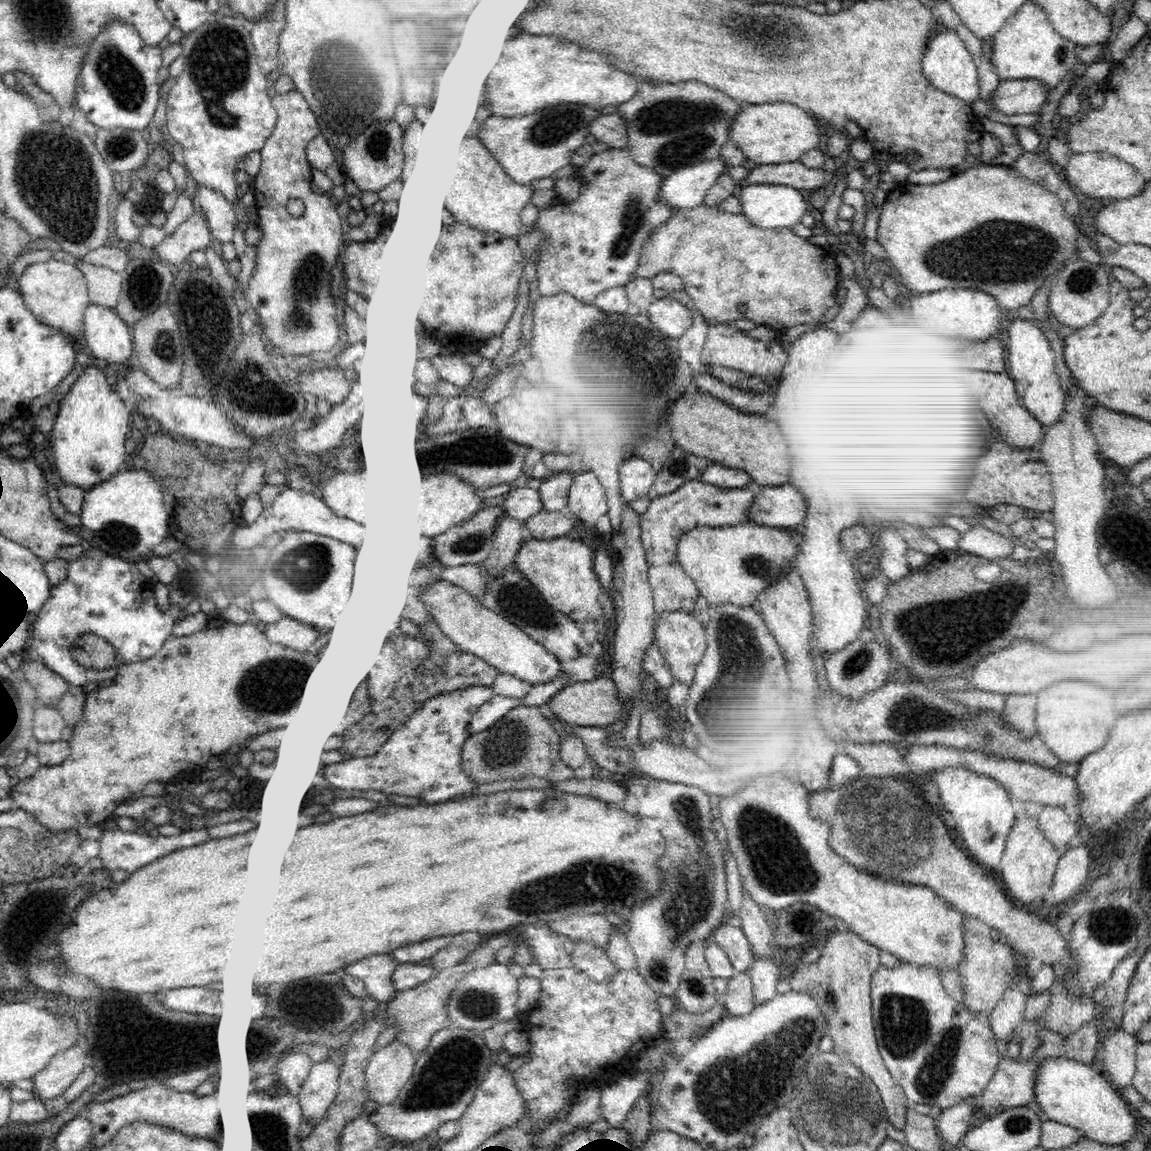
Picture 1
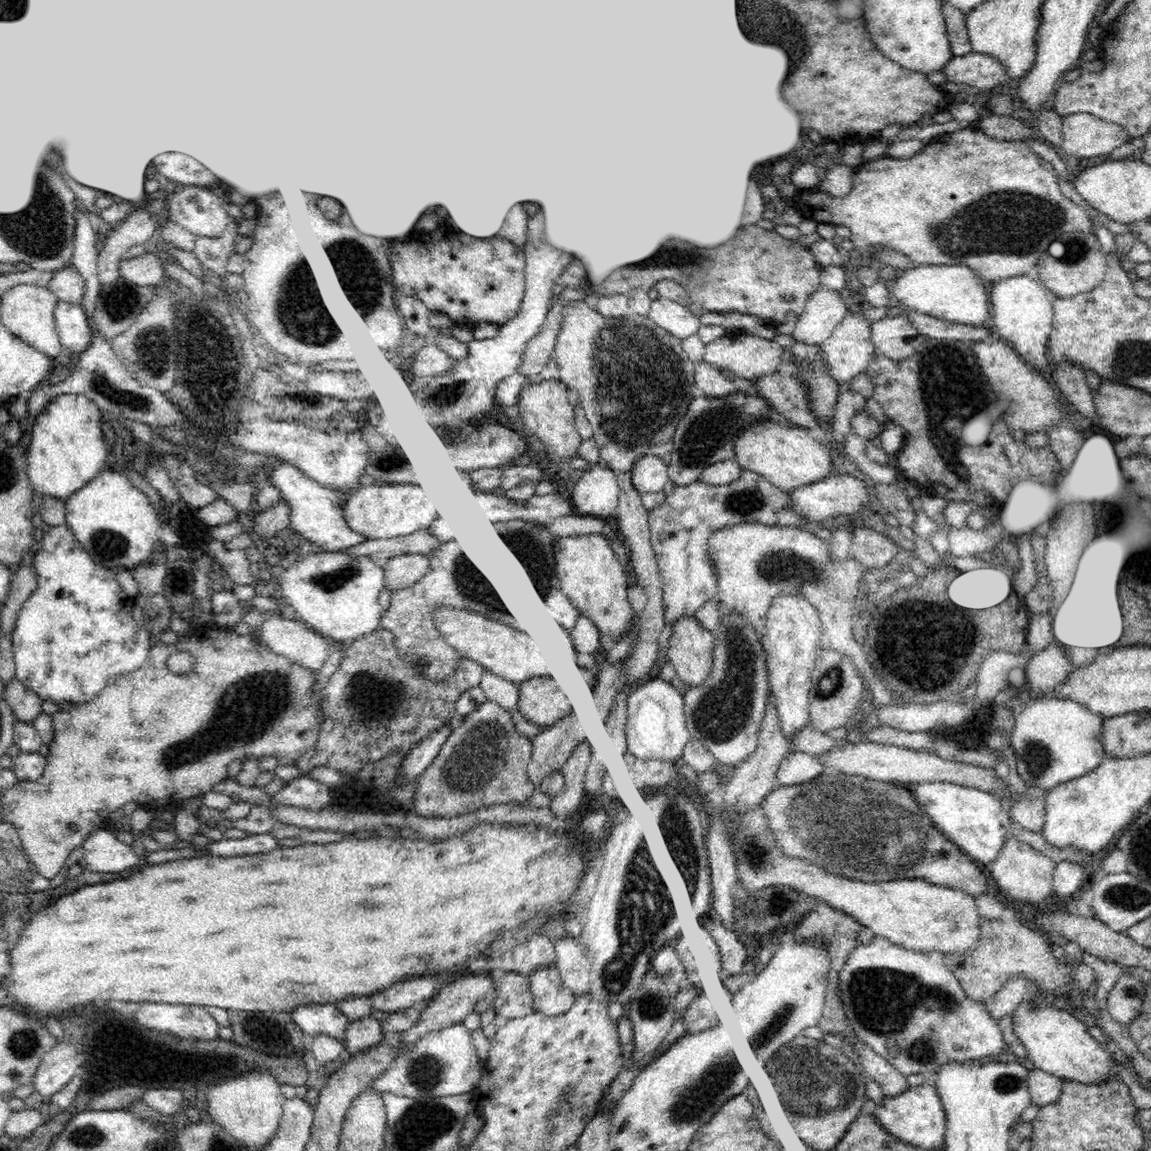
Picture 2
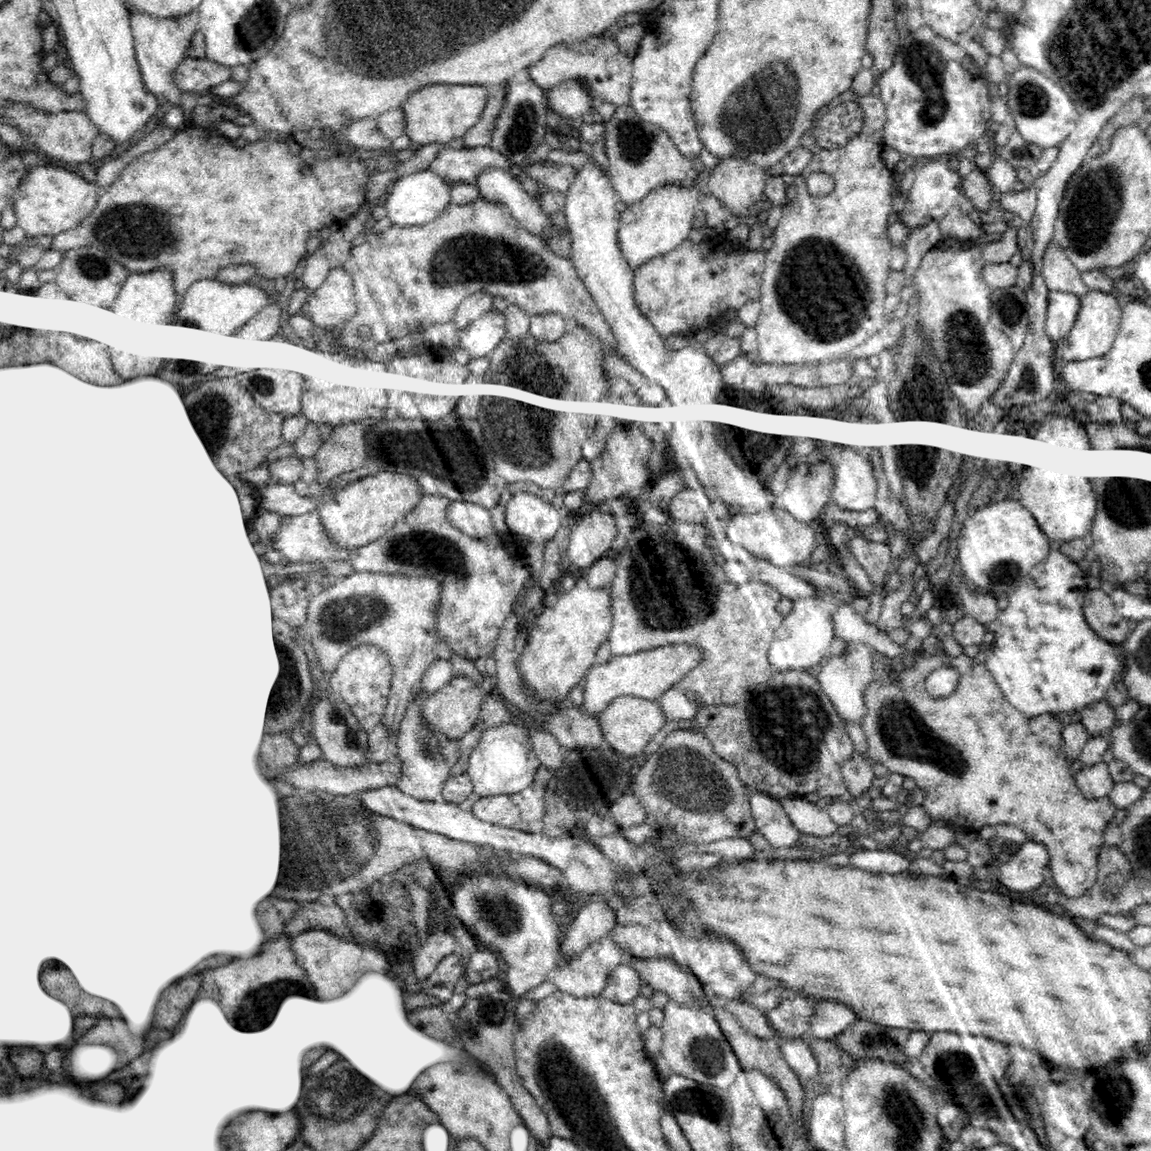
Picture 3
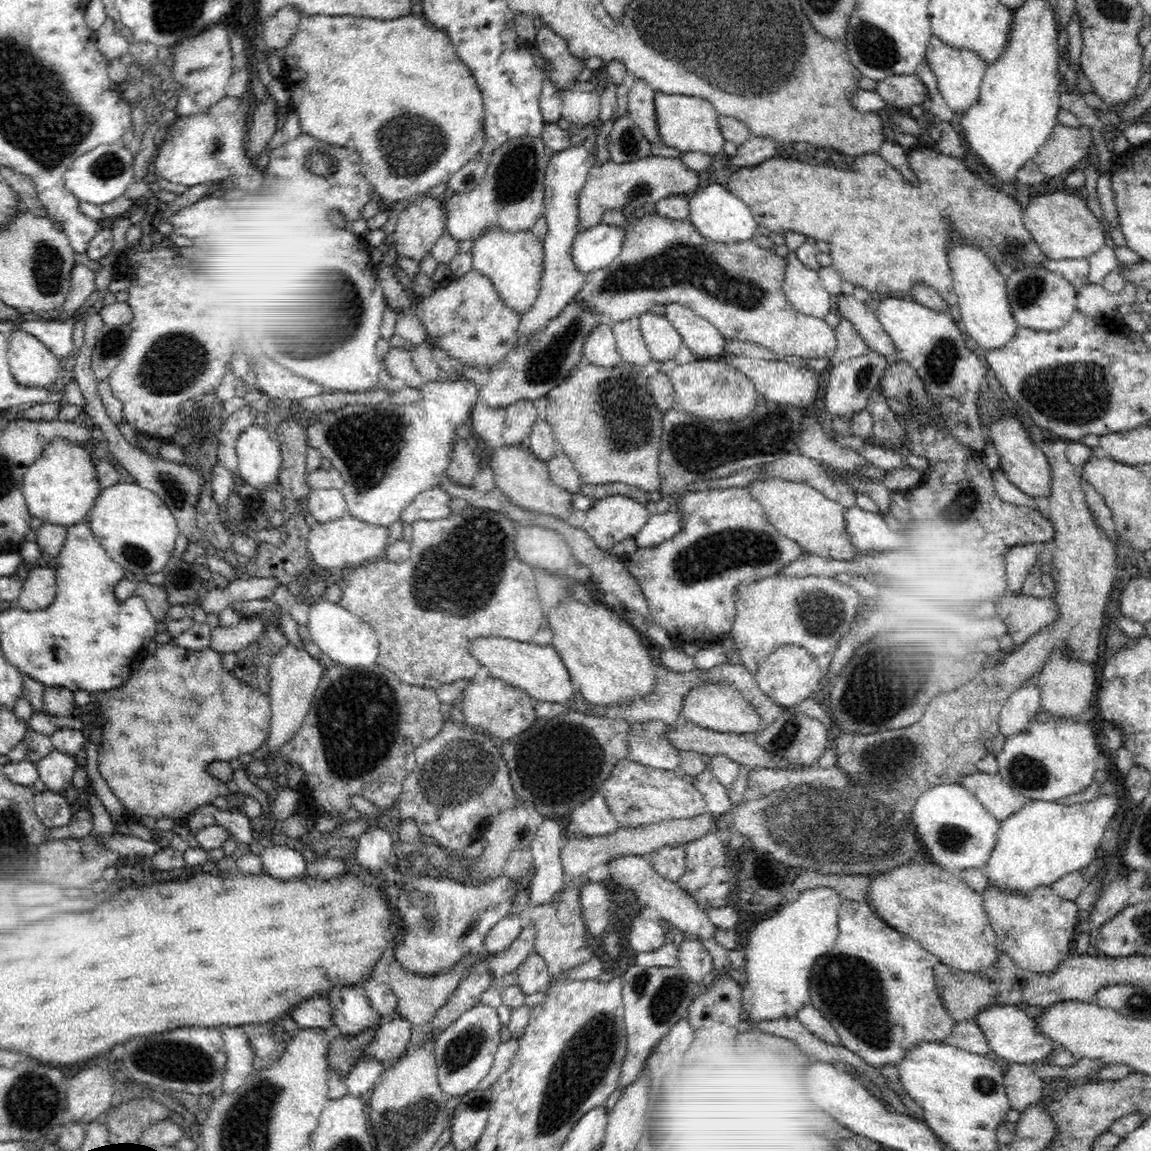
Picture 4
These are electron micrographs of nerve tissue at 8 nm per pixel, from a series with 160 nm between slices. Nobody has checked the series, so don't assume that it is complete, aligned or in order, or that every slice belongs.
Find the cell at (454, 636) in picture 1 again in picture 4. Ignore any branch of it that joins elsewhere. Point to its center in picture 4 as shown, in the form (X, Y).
(537, 670)

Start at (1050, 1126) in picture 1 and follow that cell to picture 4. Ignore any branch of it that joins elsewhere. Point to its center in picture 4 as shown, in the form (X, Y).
(1024, 1088)

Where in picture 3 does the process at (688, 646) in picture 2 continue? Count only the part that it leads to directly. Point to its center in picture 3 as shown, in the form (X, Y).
(451, 712)

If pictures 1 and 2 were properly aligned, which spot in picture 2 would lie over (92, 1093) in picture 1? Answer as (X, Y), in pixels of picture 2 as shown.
(85, 1087)

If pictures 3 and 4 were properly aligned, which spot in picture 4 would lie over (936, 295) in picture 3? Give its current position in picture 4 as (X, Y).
(195, 317)

